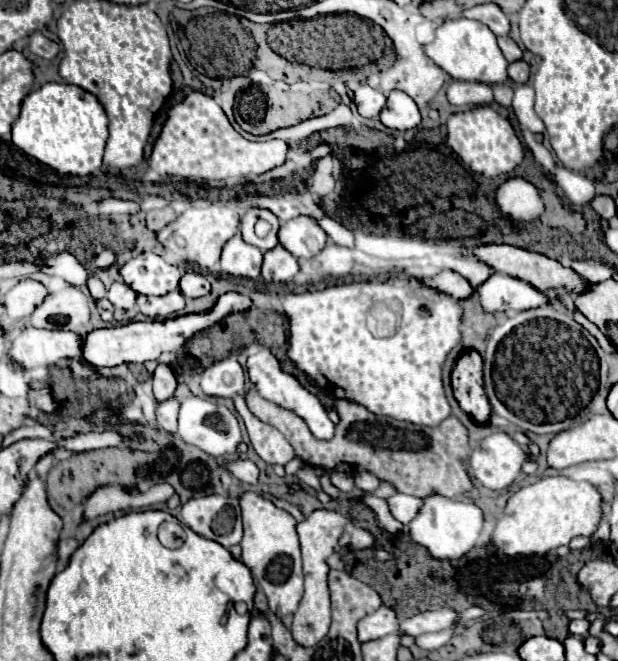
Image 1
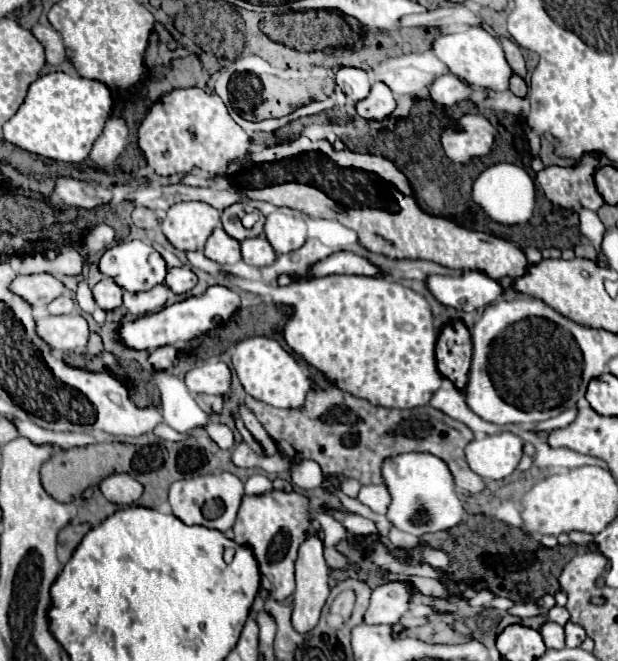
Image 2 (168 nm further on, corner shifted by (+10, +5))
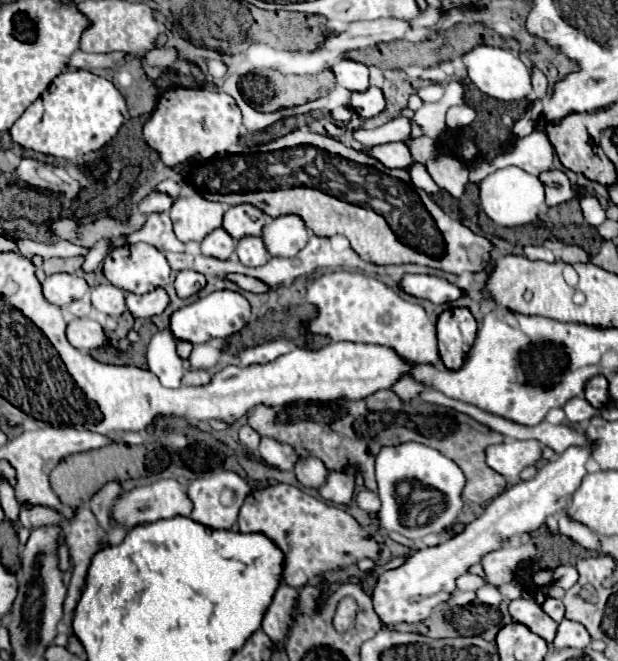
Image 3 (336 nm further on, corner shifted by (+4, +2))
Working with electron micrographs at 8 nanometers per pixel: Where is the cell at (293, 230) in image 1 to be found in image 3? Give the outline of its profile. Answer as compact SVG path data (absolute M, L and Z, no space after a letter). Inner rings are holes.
M284 214L268 218L262 240L272 256L296 256L308 242L308 228L300 216Z

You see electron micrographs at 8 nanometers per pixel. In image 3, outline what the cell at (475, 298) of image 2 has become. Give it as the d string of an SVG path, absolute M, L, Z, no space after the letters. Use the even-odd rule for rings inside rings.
M408 274L400 280L400 286L404 292L408 292L416 298L426 298L434 304L450 304L450 302L466 296L466 290L458 288L456 284L450 284L444 278L436 278L436 276Z

